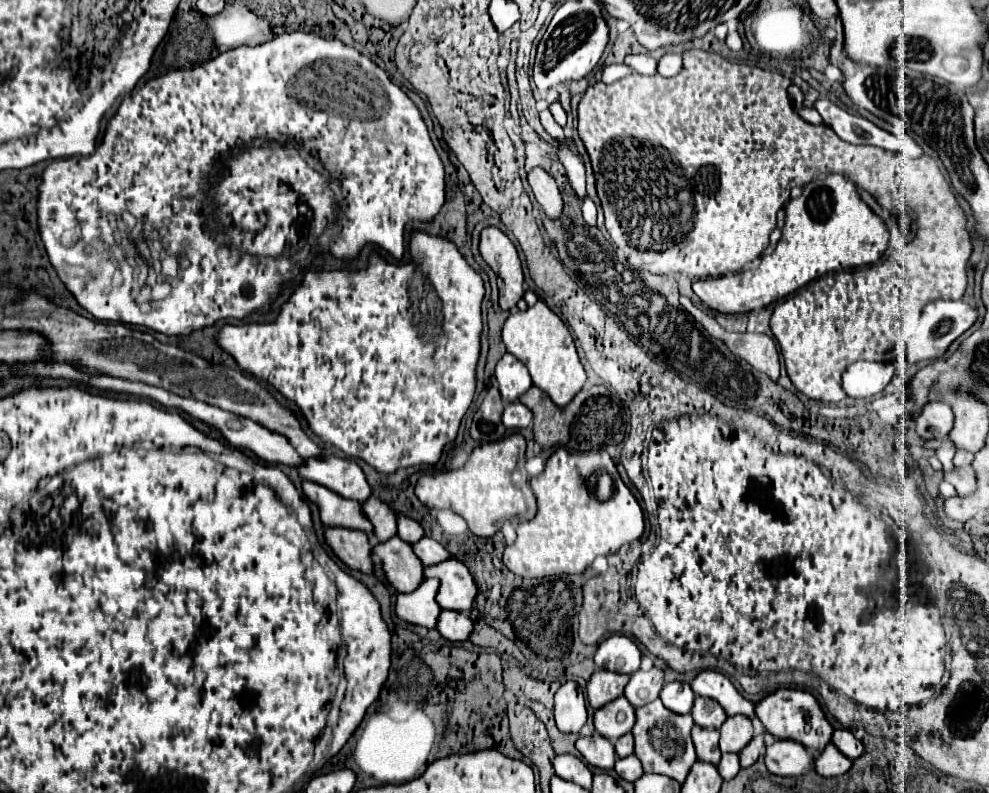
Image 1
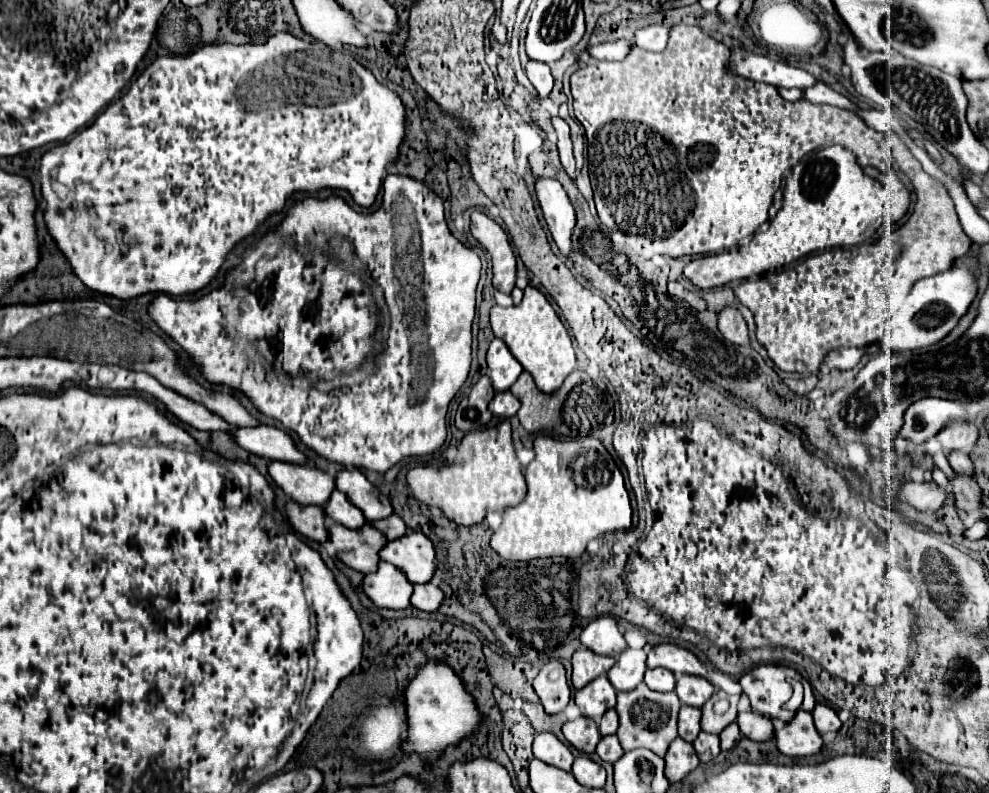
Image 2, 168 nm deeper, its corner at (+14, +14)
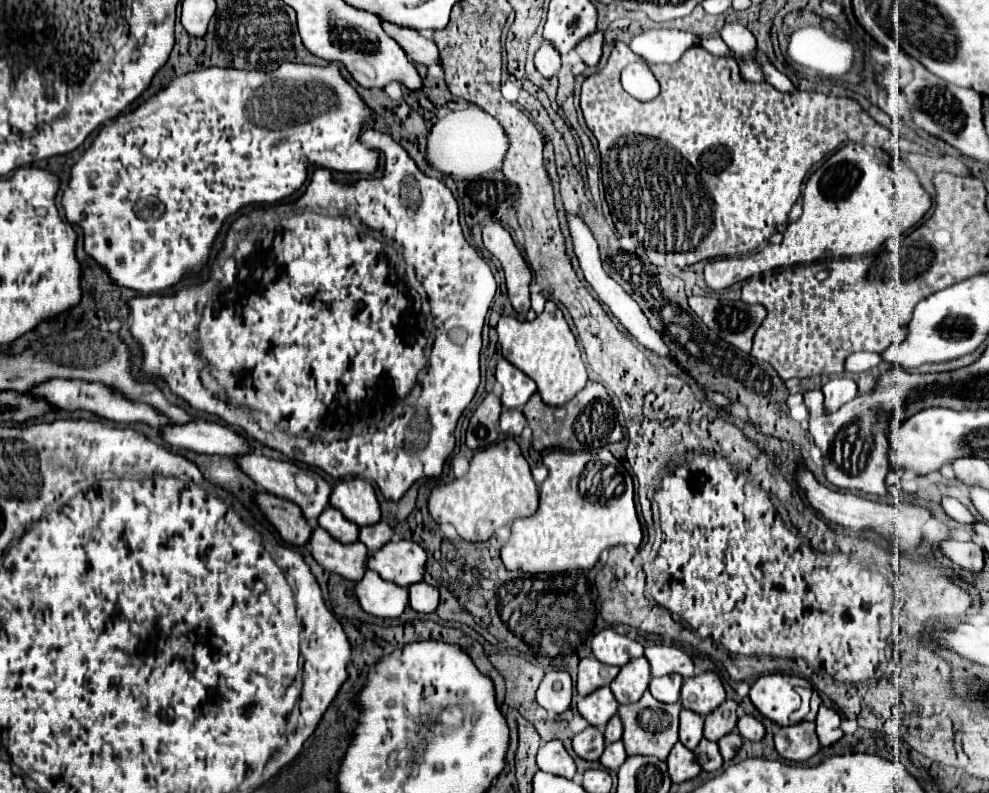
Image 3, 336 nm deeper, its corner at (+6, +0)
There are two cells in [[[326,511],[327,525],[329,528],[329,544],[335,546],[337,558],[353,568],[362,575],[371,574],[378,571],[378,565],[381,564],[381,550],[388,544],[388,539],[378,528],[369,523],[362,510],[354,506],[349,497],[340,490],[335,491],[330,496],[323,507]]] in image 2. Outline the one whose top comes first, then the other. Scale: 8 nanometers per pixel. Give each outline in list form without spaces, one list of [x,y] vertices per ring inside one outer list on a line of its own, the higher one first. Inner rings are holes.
[[[337,489],[332,493],[330,501],[327,501],[323,508],[329,519],[335,520],[343,526],[346,526],[346,528],[362,528],[368,522],[362,510],[354,506],[349,500],[349,497]]]
[[[327,519],[329,544],[335,546],[337,558],[362,575],[378,571],[381,550],[388,539],[378,528],[367,522],[362,528],[346,528],[335,520]]]

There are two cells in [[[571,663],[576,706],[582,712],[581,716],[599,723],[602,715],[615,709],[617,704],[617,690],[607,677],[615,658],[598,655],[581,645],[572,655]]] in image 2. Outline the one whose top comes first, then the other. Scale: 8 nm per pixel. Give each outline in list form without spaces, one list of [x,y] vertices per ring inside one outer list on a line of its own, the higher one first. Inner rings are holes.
[[[584,645],[572,655],[572,685],[576,691],[590,684],[592,680],[598,679],[600,675],[607,675],[607,672],[614,666],[615,658],[611,656],[601,656]]]
[[[600,675],[590,684],[575,692],[576,706],[594,722],[599,723],[602,715],[610,709],[615,709],[617,704],[617,690],[612,686],[607,675]]]

